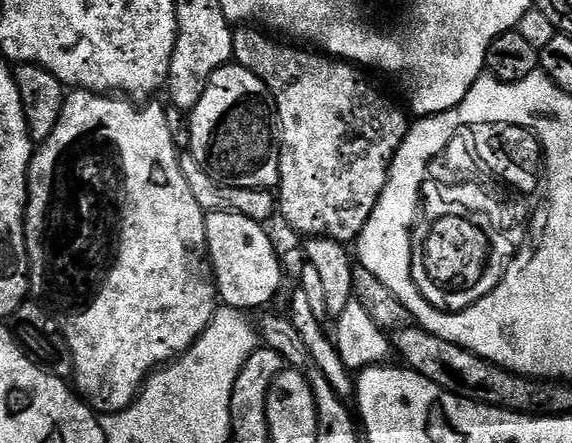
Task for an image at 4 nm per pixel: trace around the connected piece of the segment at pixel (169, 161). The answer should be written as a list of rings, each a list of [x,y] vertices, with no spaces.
[[[86,89],[70,92],[65,98],[65,106],[59,115],[59,123],[55,123],[55,131],[51,131],[51,135],[46,141],[40,142],[39,148],[33,154],[33,162],[29,165],[29,206],[25,208],[25,250],[29,252],[29,291],[32,300],[47,310],[65,337],[73,360],[72,380],[77,381],[77,385],[75,384],[76,392],[84,398],[90,409],[101,415],[118,413],[133,404],[137,399],[137,394],[141,392],[151,374],[187,352],[197,342],[197,338],[203,335],[203,331],[211,323],[215,311],[219,308],[217,278],[213,276],[213,262],[209,260],[209,244],[205,234],[206,211],[201,209],[199,203],[195,201],[195,195],[191,193],[191,187],[188,186],[187,179],[184,177],[183,171],[180,170],[179,150],[177,144],[173,142],[173,136],[169,130],[169,113],[163,106],[153,104],[157,103],[145,103],[138,107],[134,102],[122,99],[120,96],[89,93]]]

